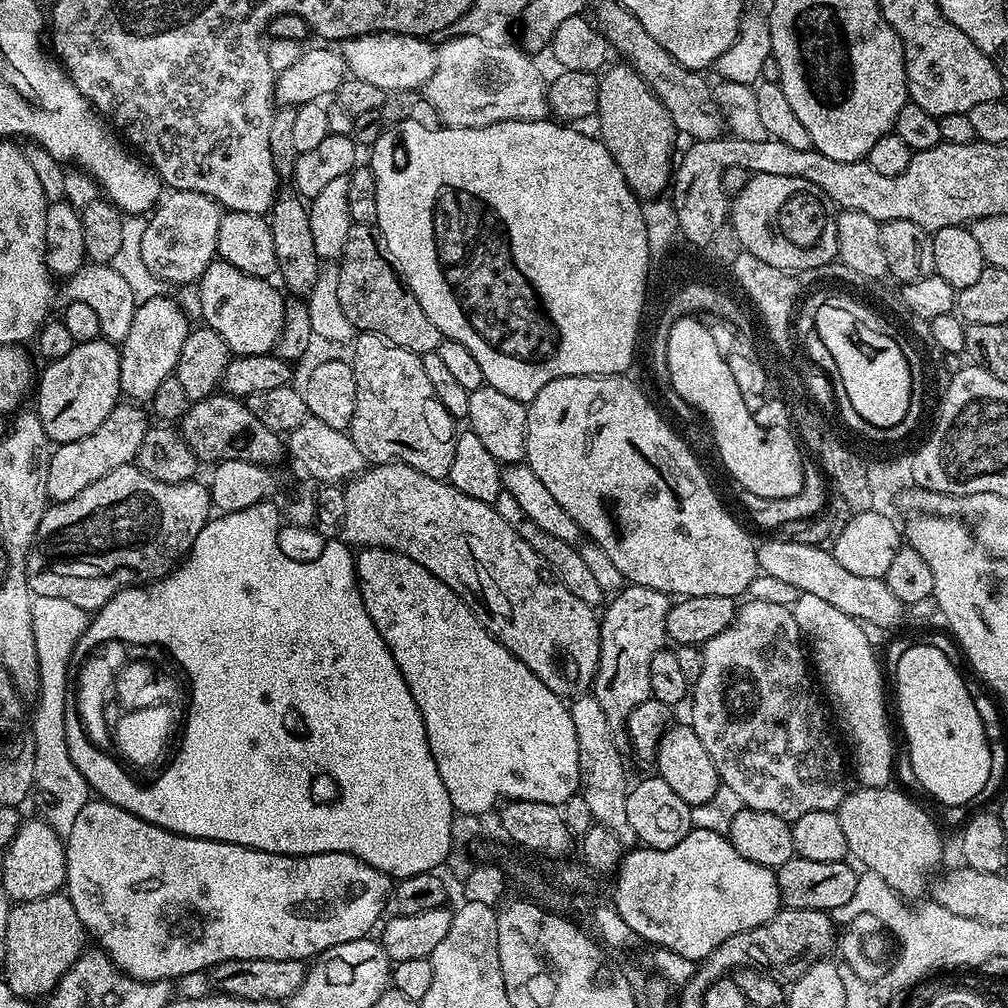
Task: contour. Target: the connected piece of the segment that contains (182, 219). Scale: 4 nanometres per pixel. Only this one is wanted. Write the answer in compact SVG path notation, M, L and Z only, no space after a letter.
M168 190L160 197L160 203L147 217L148 225L143 225L140 233L142 260L160 282L169 280L172 286L192 286L199 281L206 266L216 256L218 242L218 222L222 209L218 201L194 190Z

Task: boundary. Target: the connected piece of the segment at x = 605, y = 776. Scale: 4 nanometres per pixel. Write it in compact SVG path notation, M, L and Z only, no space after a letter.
M591 694L577 696L571 701L570 711L574 722L574 734L578 738L578 770L580 771L579 795L586 798L590 806L590 814L595 823L606 826L620 836L626 846L637 843L634 829L630 826L626 815L626 798L630 787L630 779L624 773L622 749L616 744L617 733L606 722L606 713L598 706L596 697Z

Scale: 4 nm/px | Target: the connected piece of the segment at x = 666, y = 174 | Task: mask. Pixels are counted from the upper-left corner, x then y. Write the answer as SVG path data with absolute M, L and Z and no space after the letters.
M616 62L603 69L599 77L598 106L595 119L600 120L599 139L610 150L618 170L628 183L628 189L637 198L656 198L669 187L674 175L672 147L678 133L666 106L650 90L646 81L627 62Z

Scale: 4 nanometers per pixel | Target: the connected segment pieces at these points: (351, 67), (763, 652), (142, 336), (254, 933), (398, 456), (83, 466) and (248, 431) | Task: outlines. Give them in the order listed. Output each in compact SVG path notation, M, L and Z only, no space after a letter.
M371 32L343 41L338 51L353 80L371 82L385 94L389 92L416 92L423 89L435 72L436 51L423 36L407 36L401 32Z
M754 599L747 603L739 605L730 627L702 646L702 674L690 692L690 727L702 738L702 746L706 746L706 754L710 754L718 770L721 785L734 790L745 808L778 814L778 818L789 822L814 810L836 812L846 795L846 760L840 757L828 720L812 693L814 680L798 622L786 606Z
M157 294L149 301L136 305L134 322L130 322L130 334L126 334L119 345L120 386L129 401L151 401L154 390L162 386L167 376L175 373L178 354L182 354L182 342L186 342L189 331L190 318L171 295Z
M99 798L89 799L86 806L74 818L74 826L70 826L66 837L66 894L78 910L78 918L82 922L85 933L92 936L97 945L108 953L113 964L127 976L139 980L167 980L176 982L179 976L188 976L191 972L211 970L216 965L227 960L249 960L250 958L266 958L267 960L302 960L311 961L320 953L330 950L334 946L342 946L342 942L354 942L365 939L372 927L381 923L385 915L384 907L389 907L390 897L394 892L393 877L386 875L382 870L374 870L358 857L345 852L323 852L313 856L283 856L277 852L263 852L237 844L227 844L217 840L199 840L189 836L179 836L165 828L154 826L118 806L109 800Z
M360 332L357 335L356 345L350 348L350 363L354 370L354 382L356 383L356 401L354 402L354 418L350 435L354 446L358 446L358 450L362 450L365 461L377 464L409 464L414 470L418 470L422 474L426 474L435 480L445 479L450 470L450 462L454 462L454 446L456 445L456 437L458 435L457 421L446 410L446 406L442 406L442 402L438 402L438 394L434 394L434 386L430 386L430 377L426 374L426 366L424 365L424 357L421 353L411 352L397 344L391 344L386 338L382 338L373 332Z
M118 402L114 410L106 416L106 421L93 433L75 439L74 442L59 444L51 451L47 484L47 494L51 501L69 501L90 483L105 477L110 470L131 464L137 459L140 444L150 427L147 411L140 408L143 407Z
M213 394L189 403L188 412L178 422L178 431L200 462L237 460L265 466L276 466L286 456L286 444L281 433L272 432L248 409L243 399L227 394Z

